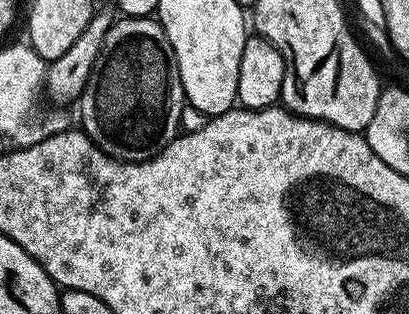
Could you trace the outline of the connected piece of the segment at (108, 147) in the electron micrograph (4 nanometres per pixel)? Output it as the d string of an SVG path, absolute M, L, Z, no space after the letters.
M130 16L113 23L112 29L106 34L106 42L102 46L98 62L82 90L78 107L79 127L107 156L112 156L115 160L149 160L177 136L182 128L180 119L186 113L184 87L178 74L174 50L159 19Z

